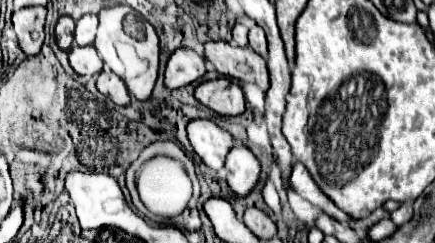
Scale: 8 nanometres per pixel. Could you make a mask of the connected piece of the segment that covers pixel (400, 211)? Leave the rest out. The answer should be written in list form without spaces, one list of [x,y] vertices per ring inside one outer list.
[[[402,203],[390,217],[392,217],[394,225],[404,225],[412,217],[412,205],[410,203]]]

